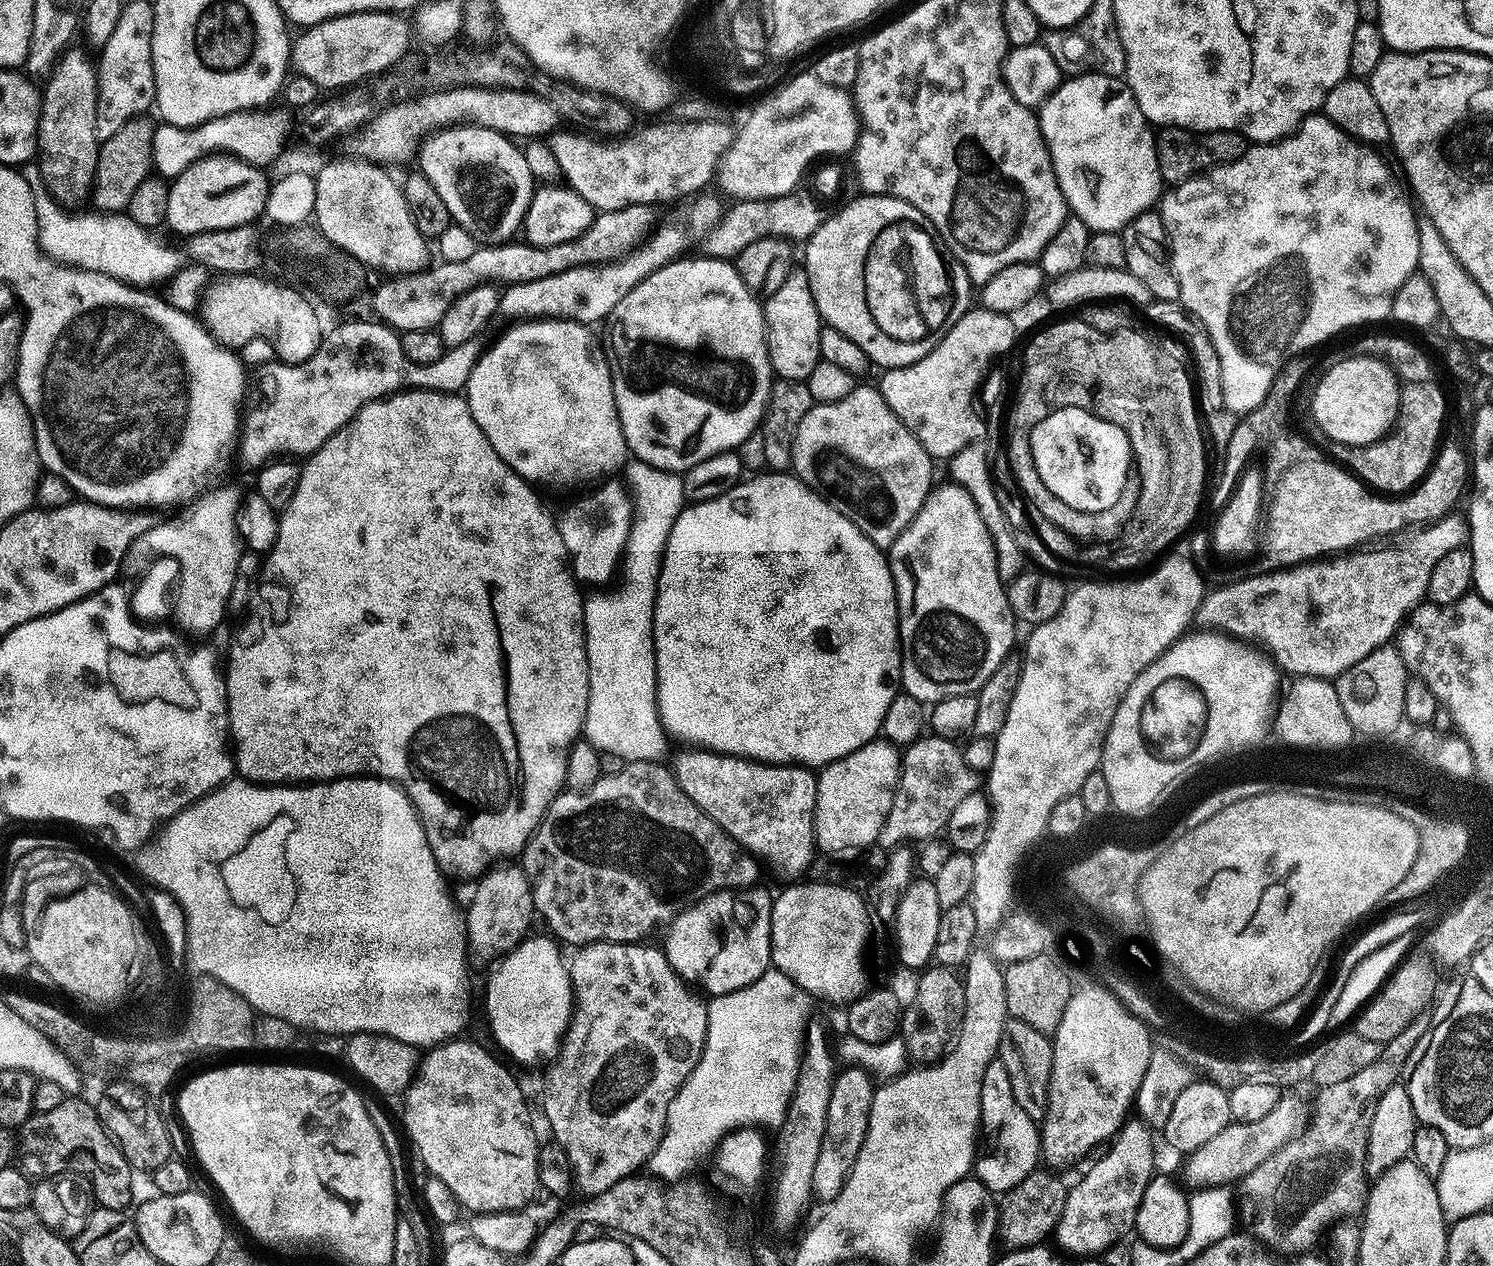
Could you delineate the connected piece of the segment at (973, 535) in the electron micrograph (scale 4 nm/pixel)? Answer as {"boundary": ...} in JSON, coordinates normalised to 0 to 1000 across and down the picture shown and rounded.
{"boundary":[[[636,381],[628,382],[622,389],[615,406],[607,415],[607,419],[604,419],[604,422],[597,429],[597,432],[594,434],[593,438],[599,457],[600,478],[603,486],[603,539],[605,546],[611,549],[619,558],[628,556],[634,551],[639,551],[642,548],[656,547],[657,542],[666,532],[666,529],[668,529],[668,526],[671,526],[673,521],[676,521],[677,515],[675,514],[677,513],[678,508],[681,506],[682,491],[675,475],[673,459],[670,458],[668,453],[667,435],[664,430],[664,426],[655,406],[655,401],[652,400],[652,395],[643,383]]]}

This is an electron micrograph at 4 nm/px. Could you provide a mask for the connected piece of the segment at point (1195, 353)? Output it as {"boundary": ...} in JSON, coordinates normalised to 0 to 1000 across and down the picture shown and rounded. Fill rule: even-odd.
{"boundary":[[[772,236],[768,241],[768,246],[769,246],[770,252],[775,253],[778,258],[783,259],[784,261],[788,262],[789,265],[794,265],[796,268],[796,275],[798,277],[798,284],[801,287],[800,300],[802,304],[802,325],[805,329],[805,335],[811,350],[812,348],[816,355],[820,355],[823,348],[827,343],[829,329],[821,321],[821,314],[818,311],[818,286],[816,286],[816,276],[813,276],[813,270],[810,267],[810,264],[806,260],[804,252],[799,250],[790,237]]]}

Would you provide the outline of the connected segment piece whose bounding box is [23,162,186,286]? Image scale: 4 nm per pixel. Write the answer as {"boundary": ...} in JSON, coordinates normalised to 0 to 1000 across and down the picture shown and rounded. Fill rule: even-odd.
{"boundary":[[[21,128],[15,133],[18,146],[23,153],[24,187],[27,196],[35,206],[50,212],[57,212],[89,226],[109,225],[125,209],[125,202],[115,193],[104,187],[104,182],[93,179],[85,168],[54,169],[47,171],[30,147],[26,129]]]}

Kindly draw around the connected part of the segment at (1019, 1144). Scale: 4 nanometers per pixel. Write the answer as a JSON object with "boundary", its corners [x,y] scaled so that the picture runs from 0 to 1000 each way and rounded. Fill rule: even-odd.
{"boundary":[[[666,836],[663,839],[663,842],[660,842],[660,848],[658,848],[658,867],[656,868],[656,897],[655,904],[655,912],[652,920],[653,931],[658,933],[659,938],[665,943],[673,943],[677,941],[678,938],[682,937],[686,930],[691,926],[695,925],[695,920],[698,916],[698,908],[697,905],[697,891],[695,885],[690,883],[690,880],[687,880],[687,877],[685,877],[685,874],[682,874],[682,867],[679,867],[679,861],[676,859],[676,848],[674,848],[674,842],[671,842],[670,836]]]}

